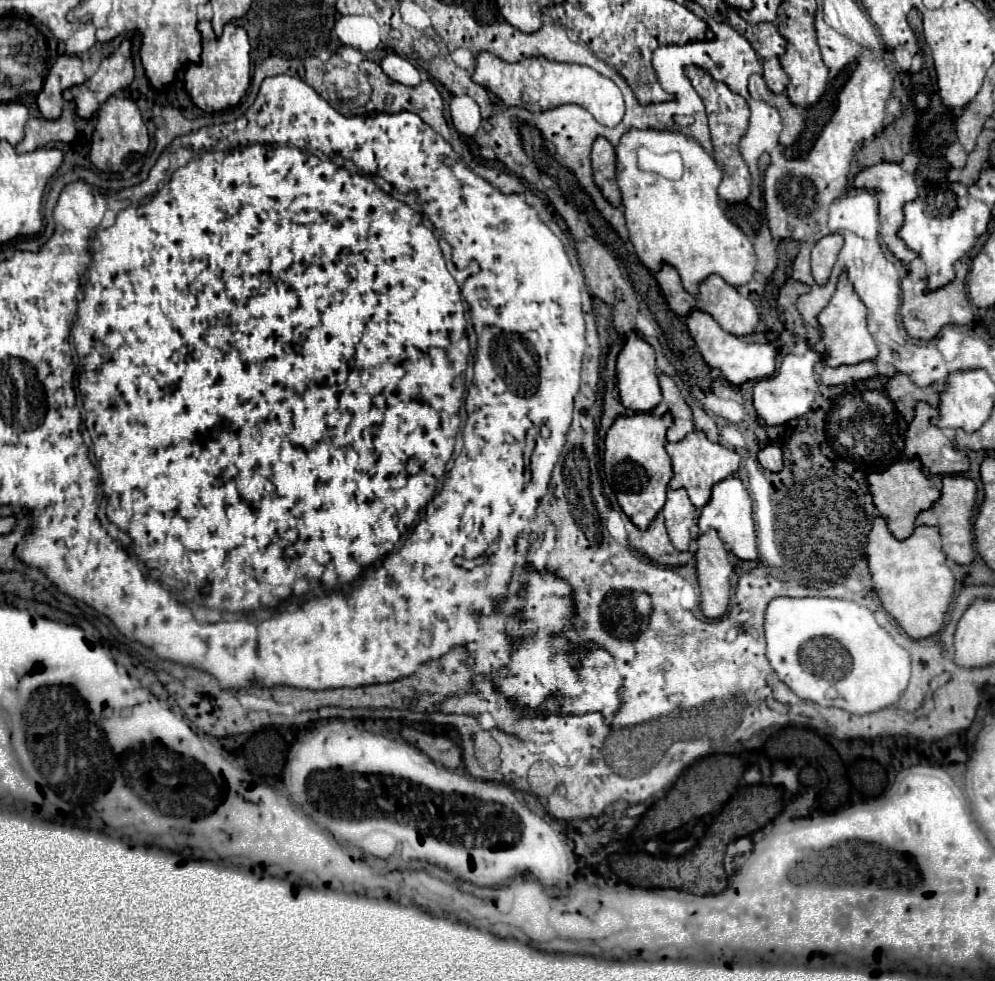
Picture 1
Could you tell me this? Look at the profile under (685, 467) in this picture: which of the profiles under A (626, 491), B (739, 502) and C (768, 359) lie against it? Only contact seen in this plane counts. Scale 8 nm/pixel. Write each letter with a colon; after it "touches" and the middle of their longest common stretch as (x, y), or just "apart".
A: touches (671, 463)
B: touches (711, 489)
C: apart

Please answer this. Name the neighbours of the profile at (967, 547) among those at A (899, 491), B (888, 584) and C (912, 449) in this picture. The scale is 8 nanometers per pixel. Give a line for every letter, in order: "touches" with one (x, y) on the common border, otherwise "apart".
A: touches (927, 508)
B: touches (938, 533)
C: touches (953, 474)

